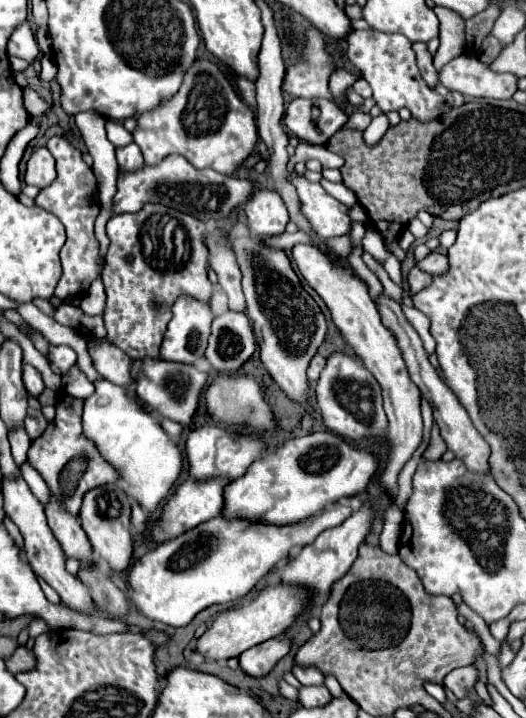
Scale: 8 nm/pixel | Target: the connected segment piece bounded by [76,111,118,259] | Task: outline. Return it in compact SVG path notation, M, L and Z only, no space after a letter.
M86 111L86 113L76 115L76 127L80 129L84 143L88 147L88 153L94 159L92 171L98 179L98 193L100 193L102 211L96 219L96 239L100 243L100 259L104 259L106 249L108 249L108 235L104 231L104 225L110 219L108 207L110 207L112 197L116 193L116 177L118 177L118 163L114 157L114 145L108 141L104 125L106 125L106 119L96 111Z

